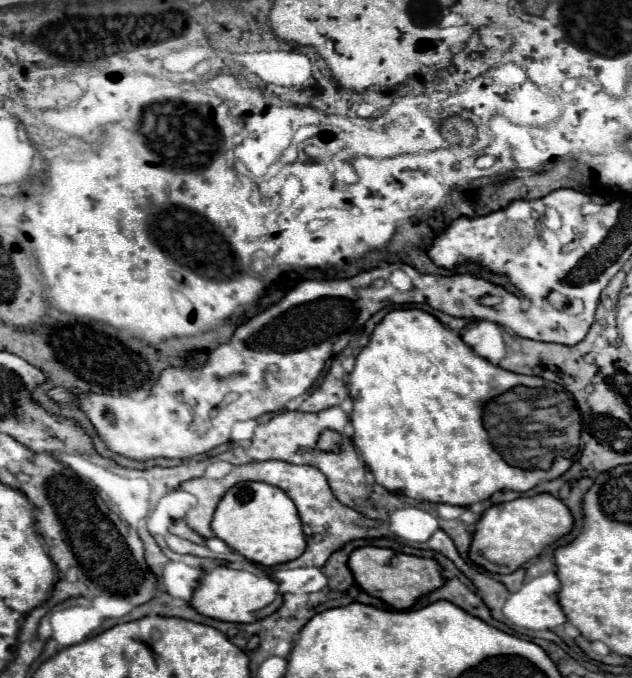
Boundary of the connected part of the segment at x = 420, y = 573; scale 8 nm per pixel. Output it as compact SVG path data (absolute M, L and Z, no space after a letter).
M374 546L356 548L350 554L348 566L364 592L384 600L396 610L410 610L422 596L428 596L430 592L444 586L442 566L434 558L400 554L390 548L374 548Z

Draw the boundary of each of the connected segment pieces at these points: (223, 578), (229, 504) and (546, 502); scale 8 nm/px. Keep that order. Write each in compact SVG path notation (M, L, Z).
M218 566L214 570L204 572L192 596L192 606L200 614L224 622L256 622L276 612L280 604L282 594L274 580L270 580L268 576L256 576L246 570L232 570L226 566Z
M244 482L232 486L214 512L212 530L234 552L262 566L290 562L306 550L306 536L294 502L286 492L266 482Z
M536 494L496 504L488 508L478 520L474 540L470 546L470 560L492 574L510 574L522 568L528 560L538 558L550 544L568 536L572 528L572 512L568 512L568 508L564 508L564 504L556 500L556 496Z

